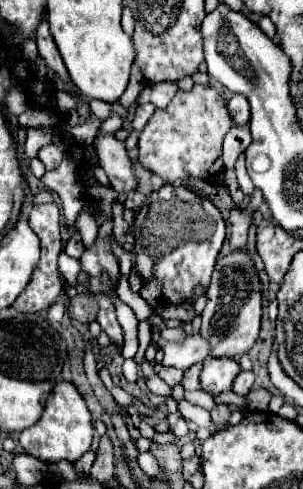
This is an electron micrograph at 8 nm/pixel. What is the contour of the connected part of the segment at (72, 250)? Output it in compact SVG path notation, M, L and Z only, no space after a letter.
M78 230L72 234L70 239L68 240L64 252L67 253L67 255L77 258L80 258L80 255L82 255L85 247L81 240L81 235L78 233Z

